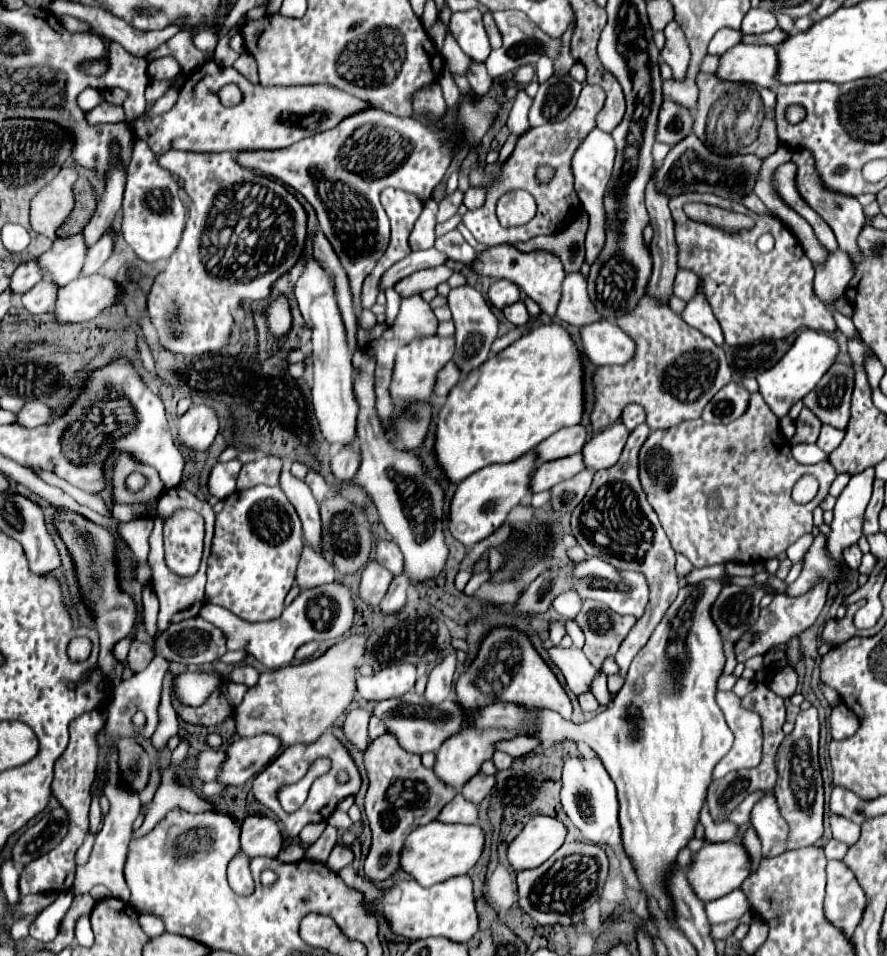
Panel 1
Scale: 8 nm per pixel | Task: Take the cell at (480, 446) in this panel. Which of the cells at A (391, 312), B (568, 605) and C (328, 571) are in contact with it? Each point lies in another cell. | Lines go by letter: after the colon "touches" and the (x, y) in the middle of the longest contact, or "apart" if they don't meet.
A: apart
B: apart
C: apart

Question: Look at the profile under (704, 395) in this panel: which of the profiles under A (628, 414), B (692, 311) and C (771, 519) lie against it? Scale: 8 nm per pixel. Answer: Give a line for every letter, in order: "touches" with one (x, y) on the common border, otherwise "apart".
A: touches (638, 405)
B: touches (700, 332)
C: touches (676, 424)

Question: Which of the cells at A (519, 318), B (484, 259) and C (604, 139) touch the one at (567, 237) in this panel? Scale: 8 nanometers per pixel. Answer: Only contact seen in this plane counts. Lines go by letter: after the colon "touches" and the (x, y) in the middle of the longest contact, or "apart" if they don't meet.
A: apart
B: touches (545, 250)
C: touches (585, 233)

